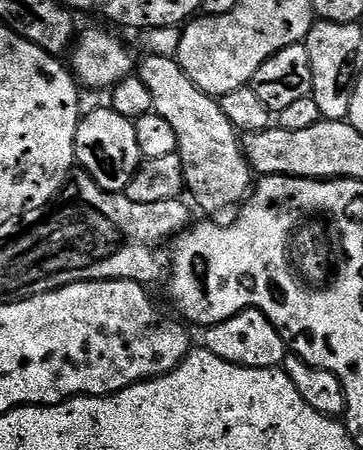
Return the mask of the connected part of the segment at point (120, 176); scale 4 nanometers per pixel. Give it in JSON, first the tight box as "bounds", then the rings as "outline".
{"bounds":[74,106,143,193],"outline":[[[109,106],[81,117],[76,130],[74,158],[77,167],[87,172],[104,190],[125,193],[143,162],[140,145],[136,142],[134,121],[124,118],[124,114],[116,114],[116,110]]]}

